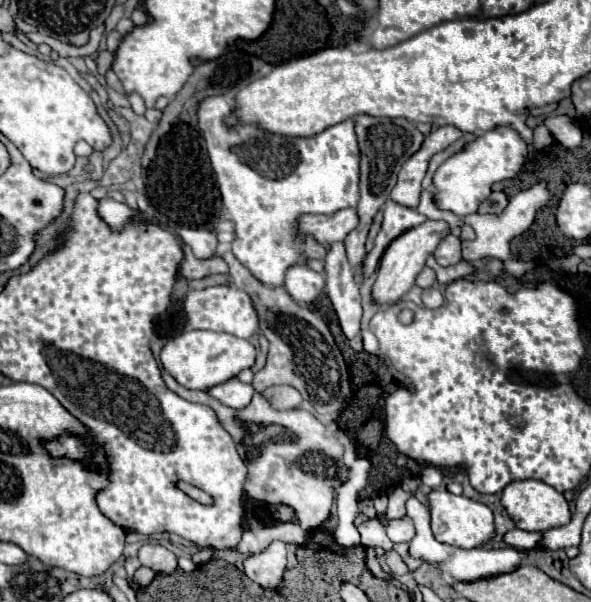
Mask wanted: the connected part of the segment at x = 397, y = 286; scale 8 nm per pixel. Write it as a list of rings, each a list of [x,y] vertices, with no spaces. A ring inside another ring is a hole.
[[[426,220],[424,224],[400,234],[384,252],[380,266],[378,266],[378,276],[374,282],[374,300],[376,304],[394,304],[398,302],[402,296],[406,296],[406,292],[414,286],[416,276],[420,274],[420,270],[426,264],[426,258],[430,254],[434,254],[434,250],[438,248],[438,244],[450,234],[450,226],[444,220]]]

